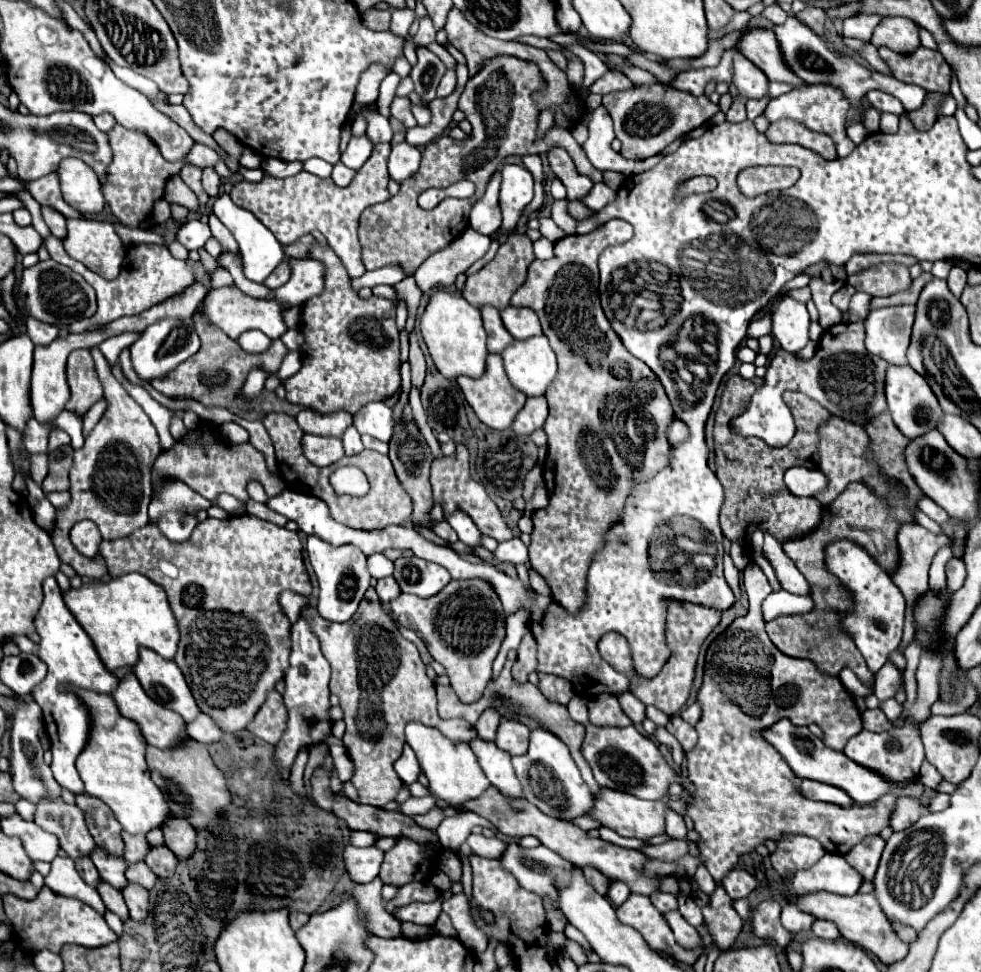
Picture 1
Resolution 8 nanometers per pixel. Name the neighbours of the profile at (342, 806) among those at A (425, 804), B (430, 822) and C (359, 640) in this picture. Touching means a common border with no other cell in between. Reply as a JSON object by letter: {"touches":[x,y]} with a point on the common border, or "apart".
{"A":{"touches":[404,814]},"B":{"touches":[422,826]},"C":{"touches":[371,805]}}

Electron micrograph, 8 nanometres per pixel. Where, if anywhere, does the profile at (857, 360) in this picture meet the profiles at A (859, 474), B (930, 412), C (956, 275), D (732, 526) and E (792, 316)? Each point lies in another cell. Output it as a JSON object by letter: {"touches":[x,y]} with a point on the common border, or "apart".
{"A":{"touches":[845,419]},"B":{"touches":[884,387]},"C":"apart","D":{"touches":[791,416]},"E":{"touches":[788,350]}}

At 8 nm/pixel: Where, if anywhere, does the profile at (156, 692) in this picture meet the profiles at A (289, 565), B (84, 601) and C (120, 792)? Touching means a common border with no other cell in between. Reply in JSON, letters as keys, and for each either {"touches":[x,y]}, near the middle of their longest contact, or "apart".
{"A":{"touches":[187,685]},"B":{"touches":[151,650]},"C":"apart"}

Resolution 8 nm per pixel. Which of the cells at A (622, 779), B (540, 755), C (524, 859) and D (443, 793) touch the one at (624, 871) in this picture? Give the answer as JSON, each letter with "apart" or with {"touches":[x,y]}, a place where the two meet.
{"A":"apart","B":{"touches":[547,814]},"C":{"touches":[555,852]},"D":{"touches":[474,798]}}

